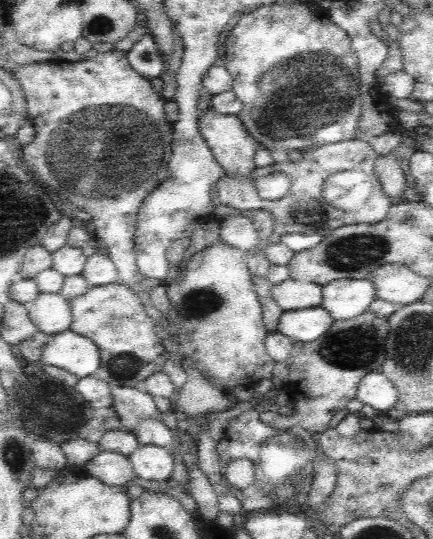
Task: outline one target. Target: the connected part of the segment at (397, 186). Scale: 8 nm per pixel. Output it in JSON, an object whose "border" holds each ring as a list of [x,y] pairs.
{"border":[[[388,153],[378,156],[374,170],[383,191],[391,198],[391,203],[398,204],[404,201],[403,191],[407,188],[405,176],[408,172],[406,164],[394,154]]]}

